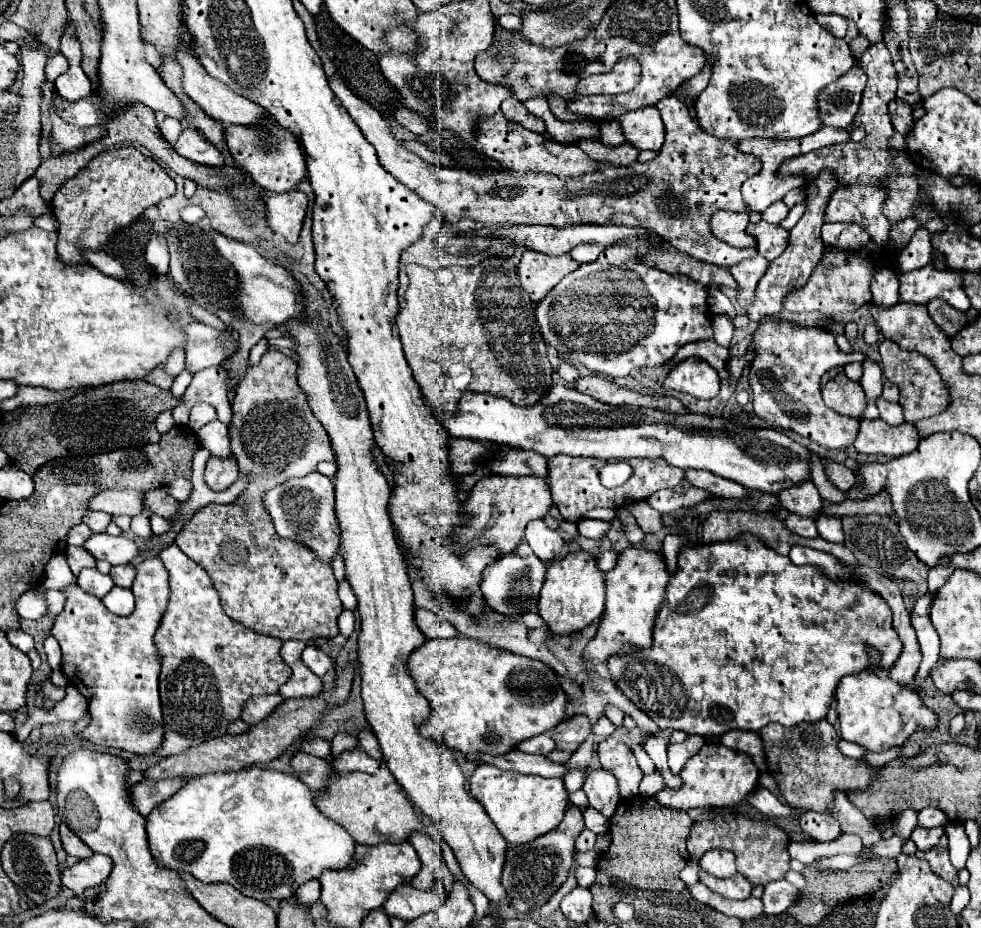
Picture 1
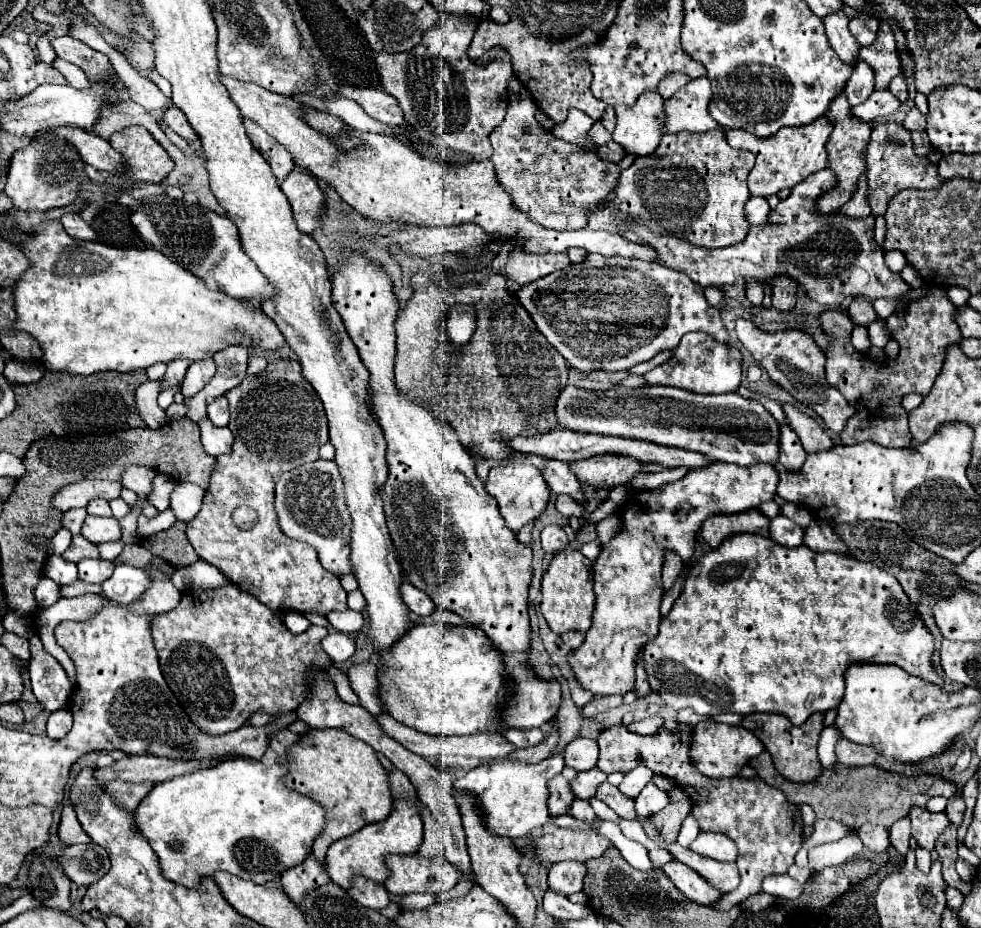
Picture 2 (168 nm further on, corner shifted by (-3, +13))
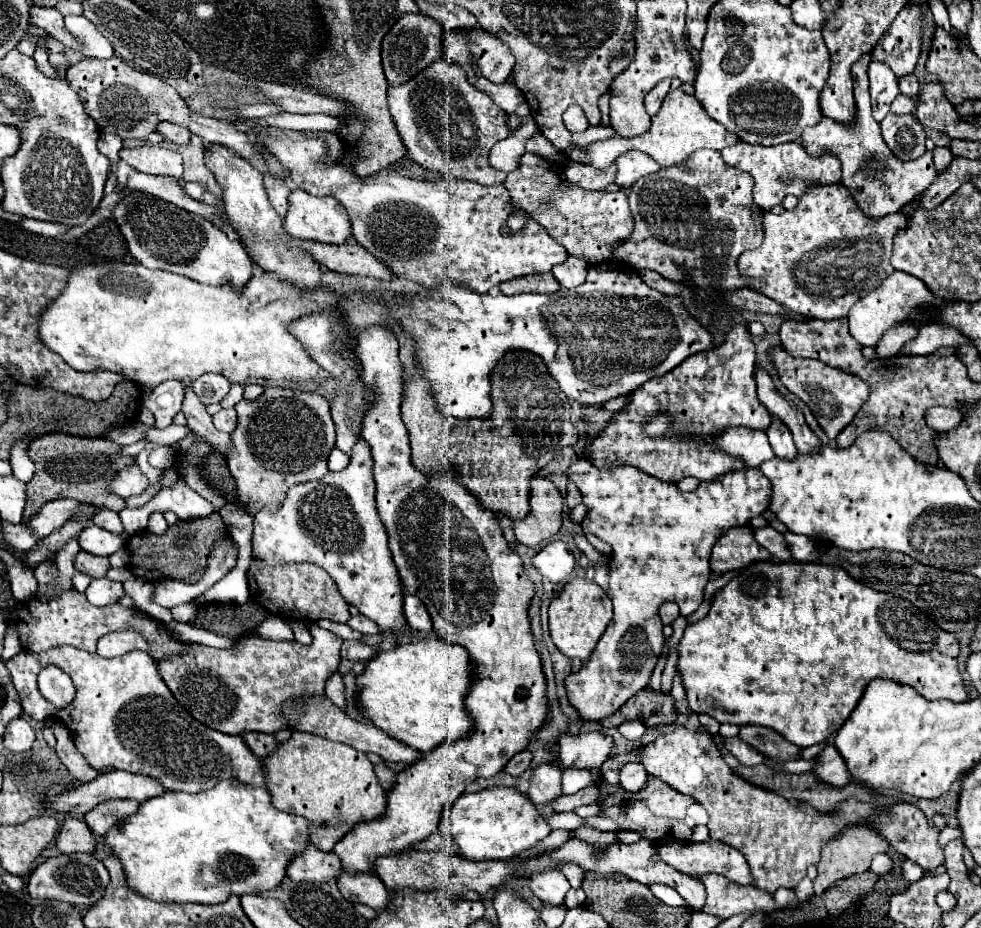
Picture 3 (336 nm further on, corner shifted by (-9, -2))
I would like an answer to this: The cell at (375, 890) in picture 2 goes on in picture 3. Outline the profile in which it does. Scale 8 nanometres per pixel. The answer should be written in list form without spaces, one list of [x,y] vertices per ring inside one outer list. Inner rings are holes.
[[[341,872],[341,876],[337,878],[337,886],[349,902],[367,904],[373,910],[381,910],[389,902],[389,890],[385,888],[385,884],[381,884],[381,880],[375,874],[349,876],[347,872]]]

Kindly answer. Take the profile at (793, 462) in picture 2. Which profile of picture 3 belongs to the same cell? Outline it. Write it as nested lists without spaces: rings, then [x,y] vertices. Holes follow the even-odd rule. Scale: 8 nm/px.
[[[777,418],[771,420],[771,426],[767,430],[767,438],[769,438],[769,442],[771,442],[771,446],[773,446],[773,450],[775,450],[775,454],[779,458],[789,458],[791,460],[791,458],[797,456],[793,436],[791,436],[789,428],[781,420],[777,420]]]

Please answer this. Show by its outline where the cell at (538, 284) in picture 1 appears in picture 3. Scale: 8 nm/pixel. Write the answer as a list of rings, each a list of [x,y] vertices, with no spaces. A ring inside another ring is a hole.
[[[549,272],[549,274],[531,274],[531,276],[513,278],[509,282],[503,282],[499,288],[501,288],[501,292],[505,296],[523,294],[523,292],[545,292],[545,294],[553,294],[553,292],[559,290],[559,282]]]

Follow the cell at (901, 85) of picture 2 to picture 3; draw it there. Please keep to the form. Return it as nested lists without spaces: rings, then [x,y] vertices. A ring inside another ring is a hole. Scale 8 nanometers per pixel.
[[[915,74],[901,76],[899,78],[899,88],[901,88],[901,94],[905,94],[905,96],[919,94],[919,80],[917,80],[917,76]]]

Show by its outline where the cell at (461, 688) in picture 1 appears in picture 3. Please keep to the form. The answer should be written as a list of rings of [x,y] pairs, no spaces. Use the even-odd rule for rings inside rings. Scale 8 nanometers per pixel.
[[[423,638],[415,644],[397,644],[391,650],[379,652],[365,664],[365,672],[357,676],[357,696],[359,704],[363,708],[363,716],[371,720],[377,728],[381,728],[387,736],[393,736],[395,740],[401,740],[401,744],[407,744],[411,748],[417,748],[417,752],[429,752],[435,746],[463,738],[471,732],[473,720],[469,718],[465,710],[465,698],[467,690],[473,684],[473,666],[467,660],[467,650],[457,644],[449,644],[441,638]]]

